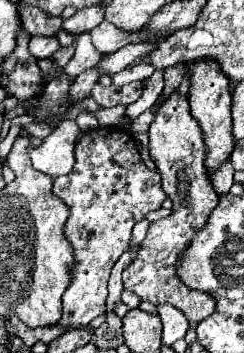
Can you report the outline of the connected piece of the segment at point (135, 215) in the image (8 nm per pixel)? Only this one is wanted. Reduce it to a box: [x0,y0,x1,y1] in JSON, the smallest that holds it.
[52,126,166,328]

